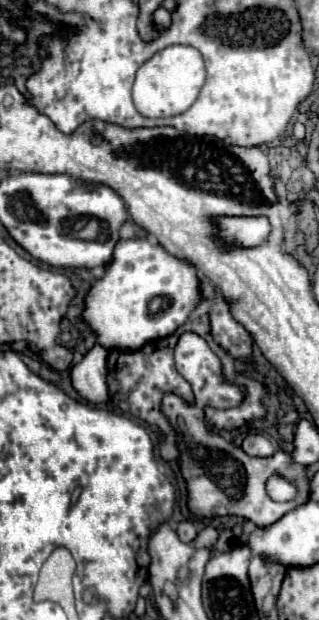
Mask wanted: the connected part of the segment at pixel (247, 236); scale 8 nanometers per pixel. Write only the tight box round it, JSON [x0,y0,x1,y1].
[216,218,270,248]

